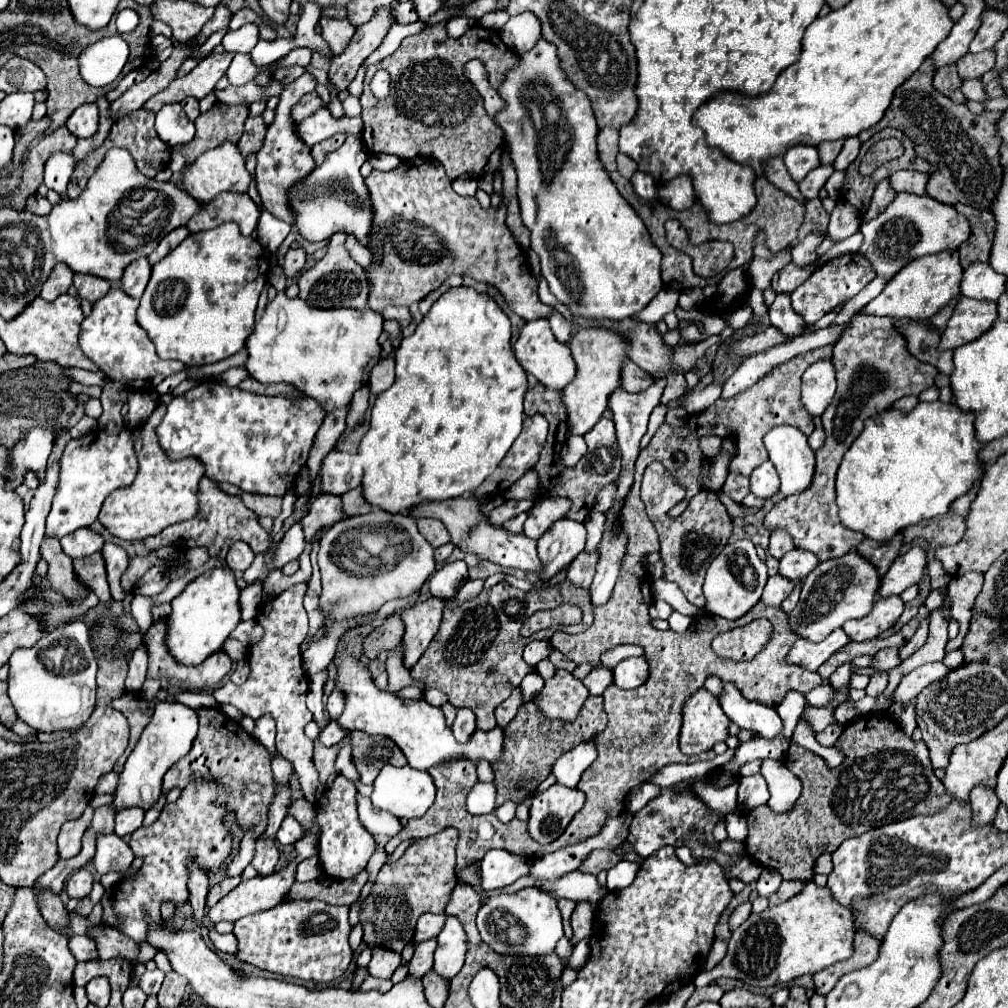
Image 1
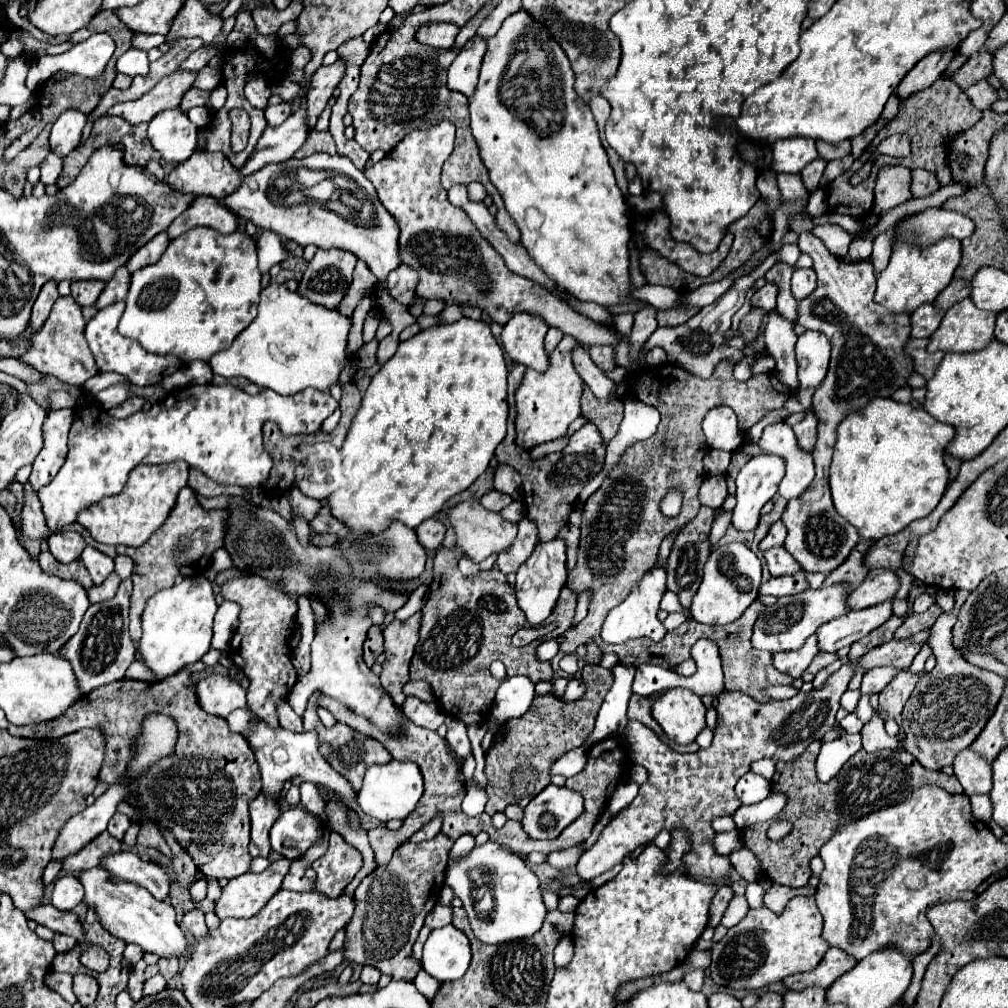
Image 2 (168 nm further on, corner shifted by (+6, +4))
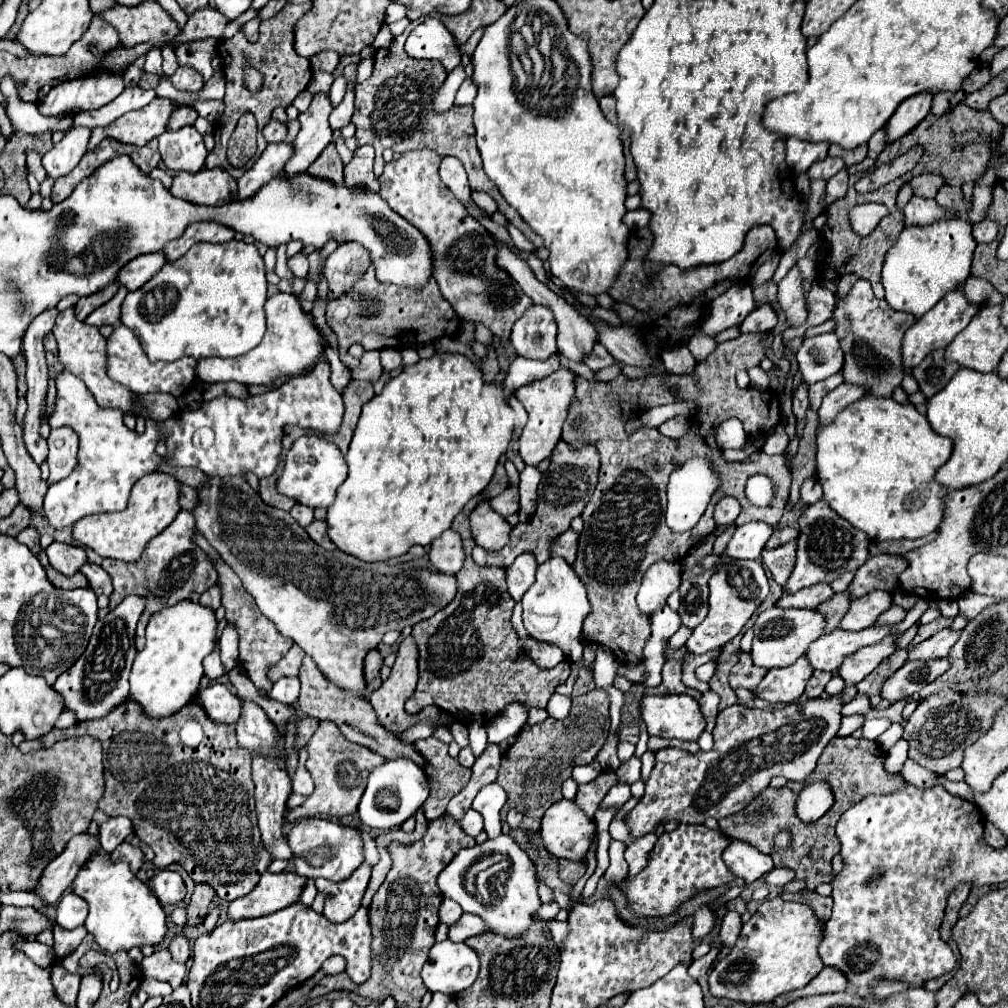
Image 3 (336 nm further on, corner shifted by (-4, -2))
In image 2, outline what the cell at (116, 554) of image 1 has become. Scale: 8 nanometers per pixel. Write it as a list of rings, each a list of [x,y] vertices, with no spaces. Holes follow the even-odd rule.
[[[87,547],[81,553],[81,561],[87,567],[87,571],[89,571],[89,575],[91,575],[95,585],[101,585],[109,577],[109,573],[113,571],[113,559],[103,555],[103,553],[99,553],[93,547]]]

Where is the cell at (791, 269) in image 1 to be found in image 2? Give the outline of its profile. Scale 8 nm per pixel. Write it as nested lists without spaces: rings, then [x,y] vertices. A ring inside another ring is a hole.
[[[767,283],[751,297],[751,307],[761,307],[765,313],[771,313],[775,309],[777,299],[777,287],[773,283]]]

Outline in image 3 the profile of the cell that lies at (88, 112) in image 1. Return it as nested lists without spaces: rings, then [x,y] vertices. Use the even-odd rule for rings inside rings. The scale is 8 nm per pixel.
[[[73,127],[67,135],[43,157],[43,167],[49,177],[59,179],[67,175],[87,153],[91,129],[89,127]]]

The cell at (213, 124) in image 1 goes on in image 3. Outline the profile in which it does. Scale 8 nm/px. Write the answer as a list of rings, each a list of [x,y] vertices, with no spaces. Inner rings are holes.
[[[245,113],[241,115],[237,129],[229,141],[229,149],[227,149],[227,157],[229,163],[233,167],[243,167],[247,165],[247,161],[255,155],[257,149],[257,121],[253,115]]]

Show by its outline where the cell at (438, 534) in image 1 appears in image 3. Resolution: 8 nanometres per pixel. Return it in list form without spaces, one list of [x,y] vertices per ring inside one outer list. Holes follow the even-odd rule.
[[[453,529],[443,531],[431,543],[429,559],[431,559],[433,567],[441,573],[447,573],[447,575],[457,573],[463,565],[463,557],[465,557],[465,553],[463,553],[463,547],[461,547],[461,537]]]

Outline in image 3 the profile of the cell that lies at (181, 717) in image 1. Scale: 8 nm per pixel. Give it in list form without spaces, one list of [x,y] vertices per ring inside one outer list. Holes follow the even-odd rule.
[[[89,831],[75,835],[65,851],[55,857],[43,871],[39,883],[41,883],[41,895],[45,899],[45,905],[55,903],[63,891],[73,883],[75,875],[85,867],[85,863],[95,855],[95,851],[101,849],[99,835],[93,835]]]

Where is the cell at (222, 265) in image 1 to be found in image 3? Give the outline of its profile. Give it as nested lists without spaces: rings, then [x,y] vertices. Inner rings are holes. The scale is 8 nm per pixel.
[[[235,239],[221,245],[195,243],[181,259],[167,263],[143,287],[127,293],[121,323],[135,333],[151,361],[177,361],[181,357],[193,357],[197,361],[205,357],[239,357],[251,351],[265,335],[265,301],[265,265],[255,245]]]

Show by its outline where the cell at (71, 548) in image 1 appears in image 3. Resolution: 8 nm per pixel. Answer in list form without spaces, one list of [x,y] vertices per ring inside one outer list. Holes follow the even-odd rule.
[[[53,541],[49,547],[47,547],[47,557],[49,557],[49,563],[59,569],[59,573],[63,575],[73,575],[81,569],[81,565],[87,561],[87,553],[83,547],[79,545],[65,545],[65,543],[59,543],[59,541]]]

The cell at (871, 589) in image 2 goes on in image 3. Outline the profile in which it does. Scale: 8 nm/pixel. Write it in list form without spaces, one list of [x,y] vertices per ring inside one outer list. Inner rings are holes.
[[[871,591],[869,595],[863,595],[859,599],[853,599],[847,615],[841,621],[841,629],[847,631],[861,631],[877,621],[877,617],[887,611],[893,605],[891,593],[887,591]]]

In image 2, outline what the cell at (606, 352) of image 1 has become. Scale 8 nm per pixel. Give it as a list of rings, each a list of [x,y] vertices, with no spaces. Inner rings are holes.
[[[565,335],[557,345],[557,349],[549,355],[549,369],[545,373],[537,373],[533,369],[525,371],[521,385],[515,391],[515,401],[517,401],[515,445],[529,451],[541,443],[559,439],[567,433],[567,427],[581,415],[583,379],[577,375],[571,361],[573,345],[577,345],[577,341]]]

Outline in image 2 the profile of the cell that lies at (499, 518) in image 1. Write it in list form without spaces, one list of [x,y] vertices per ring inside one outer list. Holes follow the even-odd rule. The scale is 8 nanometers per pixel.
[[[489,491],[487,495],[481,497],[481,505],[483,505],[485,509],[489,509],[489,511],[497,511],[497,513],[499,513],[503,507],[507,507],[511,501],[513,501],[513,499],[511,499],[509,495],[499,493],[499,491]]]

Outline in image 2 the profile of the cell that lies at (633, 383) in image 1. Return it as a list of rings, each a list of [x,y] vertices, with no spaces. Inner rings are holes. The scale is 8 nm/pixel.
[[[593,345],[589,347],[589,355],[591,361],[601,369],[601,371],[613,371],[615,369],[615,361],[613,361],[613,347],[609,345]]]

